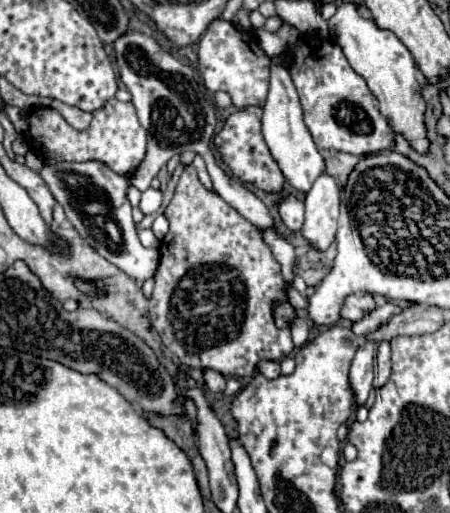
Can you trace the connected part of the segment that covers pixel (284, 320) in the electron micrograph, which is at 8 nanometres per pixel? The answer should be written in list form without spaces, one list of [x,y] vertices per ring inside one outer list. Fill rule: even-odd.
[[[278,303],[274,315],[276,315],[276,325],[286,327],[290,325],[290,319],[294,319],[294,309],[290,307],[290,303]]]

